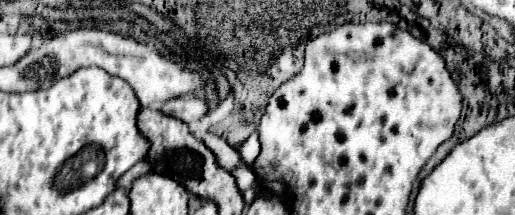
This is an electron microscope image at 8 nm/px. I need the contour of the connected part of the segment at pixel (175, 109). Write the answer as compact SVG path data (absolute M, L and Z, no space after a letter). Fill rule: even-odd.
M200 92L200 94L190 94L190 96L168 100L162 110L164 110L164 114L190 124L190 122L202 120L210 108L208 108L208 100L206 100L204 92Z

